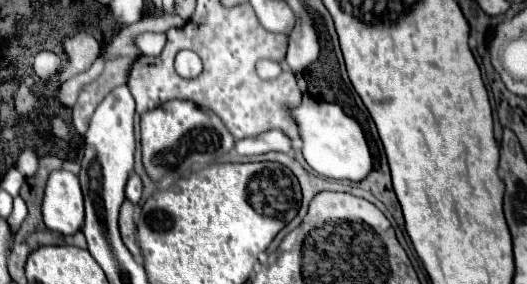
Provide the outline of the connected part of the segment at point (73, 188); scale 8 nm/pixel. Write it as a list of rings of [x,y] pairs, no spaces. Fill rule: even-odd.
[[[55,170],[51,174],[43,198],[43,220],[49,230],[65,236],[75,234],[83,226],[83,194],[73,172]]]

